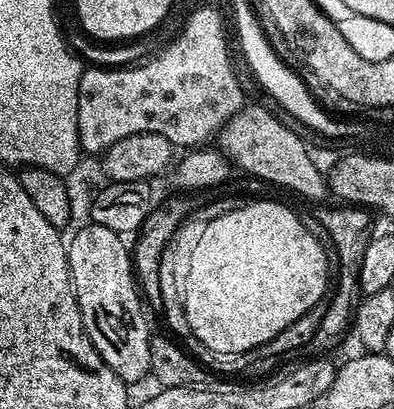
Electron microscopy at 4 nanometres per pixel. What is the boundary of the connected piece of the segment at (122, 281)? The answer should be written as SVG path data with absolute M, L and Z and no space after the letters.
M85 224L72 242L67 243L68 270L72 274L72 291L76 293L78 308L82 312L84 331L94 348L102 356L102 360L125 384L133 384L139 378L149 377L151 337L148 332L148 318L144 315L145 303L138 289L135 273L132 269L130 246L121 235L110 232L110 228Z

